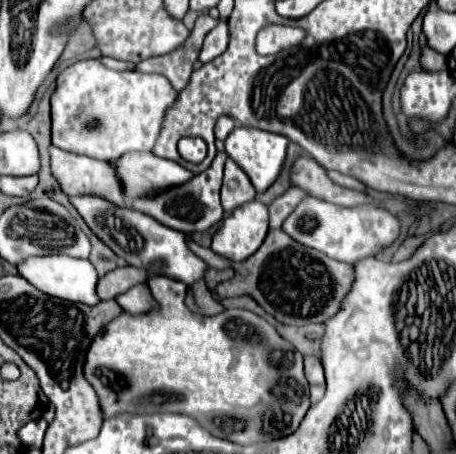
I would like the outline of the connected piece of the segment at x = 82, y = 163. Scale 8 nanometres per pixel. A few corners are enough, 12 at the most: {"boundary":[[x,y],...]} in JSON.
{"boundary":[[50,148],[68,196],[94,194],[124,208],[116,166]]}

